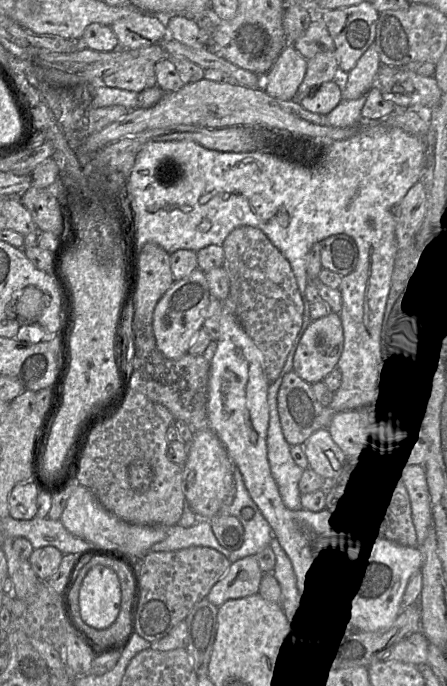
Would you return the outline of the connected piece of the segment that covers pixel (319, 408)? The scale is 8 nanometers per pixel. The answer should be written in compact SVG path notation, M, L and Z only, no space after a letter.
M294 370L286 373L277 397L278 413L283 435L291 445L303 444L316 430L327 428L334 412L321 404L314 395L312 385L300 378Z

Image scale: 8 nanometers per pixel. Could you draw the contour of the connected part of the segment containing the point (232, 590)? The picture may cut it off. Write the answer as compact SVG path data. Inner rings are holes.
M247 556L233 562L227 573L211 588L209 602L219 607L230 599L257 594L263 572L256 556Z

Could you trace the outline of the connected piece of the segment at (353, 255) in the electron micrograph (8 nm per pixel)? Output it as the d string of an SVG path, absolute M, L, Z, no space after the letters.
M335 234L319 243L322 268L342 277L353 271L358 260L358 247L353 238L346 234Z

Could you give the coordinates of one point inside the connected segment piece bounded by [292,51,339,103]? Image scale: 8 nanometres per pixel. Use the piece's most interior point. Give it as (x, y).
(323, 67)

